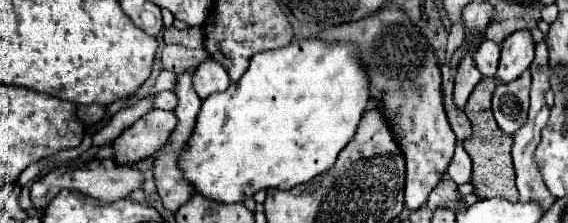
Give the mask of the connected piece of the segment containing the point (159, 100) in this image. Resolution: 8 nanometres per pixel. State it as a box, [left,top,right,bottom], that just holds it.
[155,91,179,111]

